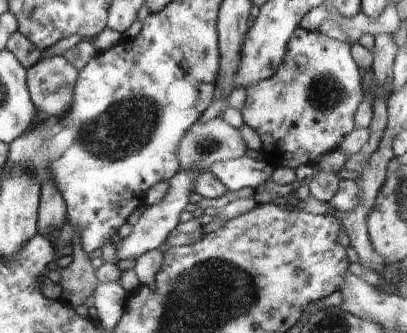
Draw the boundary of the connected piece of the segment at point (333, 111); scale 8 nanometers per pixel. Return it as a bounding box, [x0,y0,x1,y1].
[242,29,364,170]

